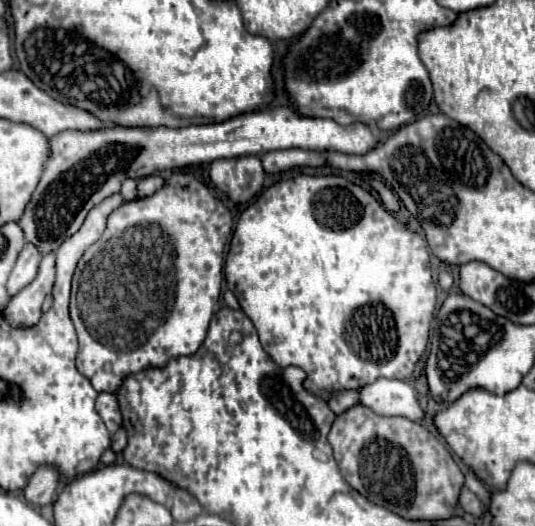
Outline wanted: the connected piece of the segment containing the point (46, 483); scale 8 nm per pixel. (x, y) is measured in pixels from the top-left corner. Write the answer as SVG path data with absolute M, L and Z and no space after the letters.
M37 468L25 486L25 500L35 506L51 504L59 488L59 478L61 474L53 468Z

